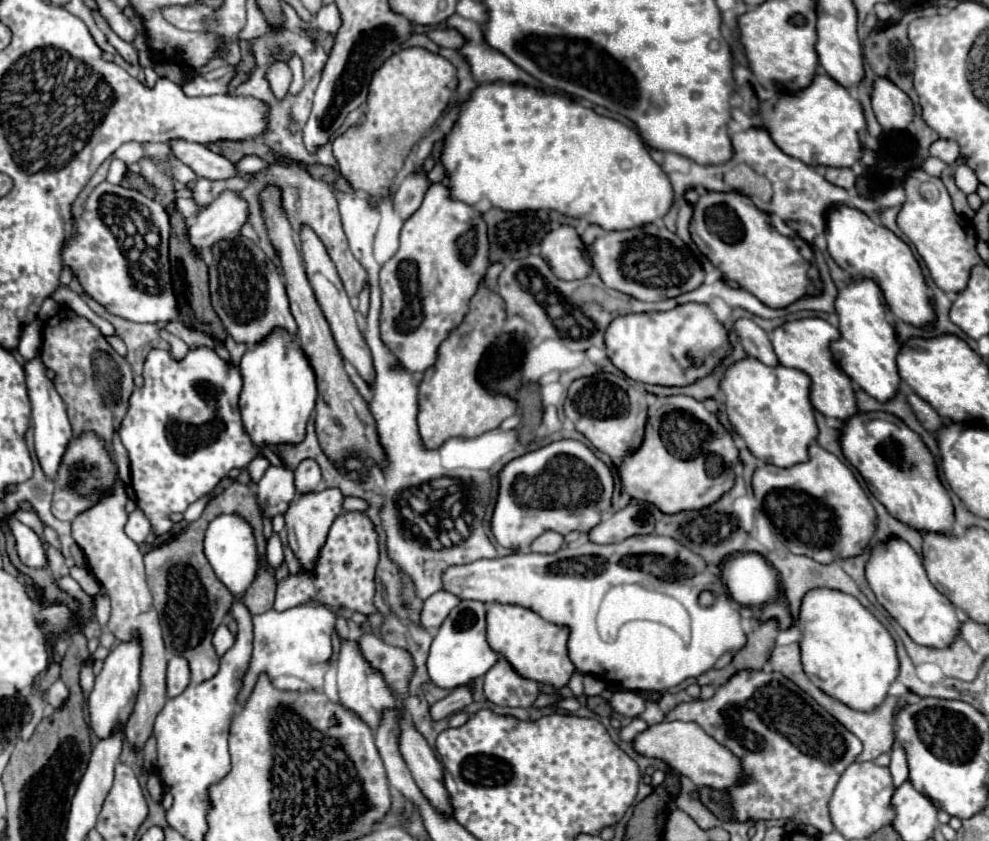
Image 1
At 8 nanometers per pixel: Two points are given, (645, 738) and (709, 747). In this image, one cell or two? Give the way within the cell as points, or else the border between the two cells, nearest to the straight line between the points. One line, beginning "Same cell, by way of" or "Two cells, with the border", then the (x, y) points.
Same cell, by way of (677, 740)

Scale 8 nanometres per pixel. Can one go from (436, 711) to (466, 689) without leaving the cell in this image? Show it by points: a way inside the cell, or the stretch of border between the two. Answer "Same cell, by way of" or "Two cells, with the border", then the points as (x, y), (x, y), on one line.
Same cell, by way of (451, 698)

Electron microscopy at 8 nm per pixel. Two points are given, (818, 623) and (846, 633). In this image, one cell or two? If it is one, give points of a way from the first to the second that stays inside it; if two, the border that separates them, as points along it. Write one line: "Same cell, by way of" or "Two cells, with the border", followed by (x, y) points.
Same cell, by way of (832, 626)

